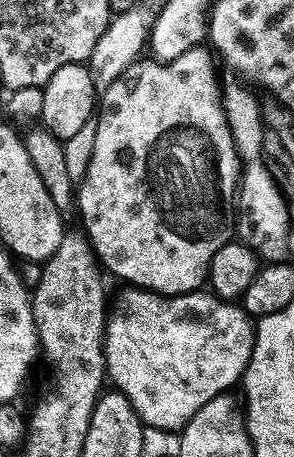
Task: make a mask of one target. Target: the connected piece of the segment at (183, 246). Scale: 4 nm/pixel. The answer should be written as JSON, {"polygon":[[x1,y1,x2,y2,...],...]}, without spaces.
{"polygon":[[198,45,189,52,177,56,177,60,172,62,146,61,138,60,125,68,120,78,114,80,113,84,101,94,101,101,97,106,97,117,93,122,95,135,91,138,91,159,87,162,83,182,81,178,77,186,77,214,78,217,83,217,84,228,82,229,85,231,85,237,96,259,104,267,107,265,117,277,132,282,130,284,132,287,172,298,178,294,191,294,200,289,207,282,207,269,217,248,232,241,233,199,236,197,237,183,241,178,241,163,235,151,231,129,228,128,227,114,223,111,221,88,217,83,217,68,213,63,212,51]]}

